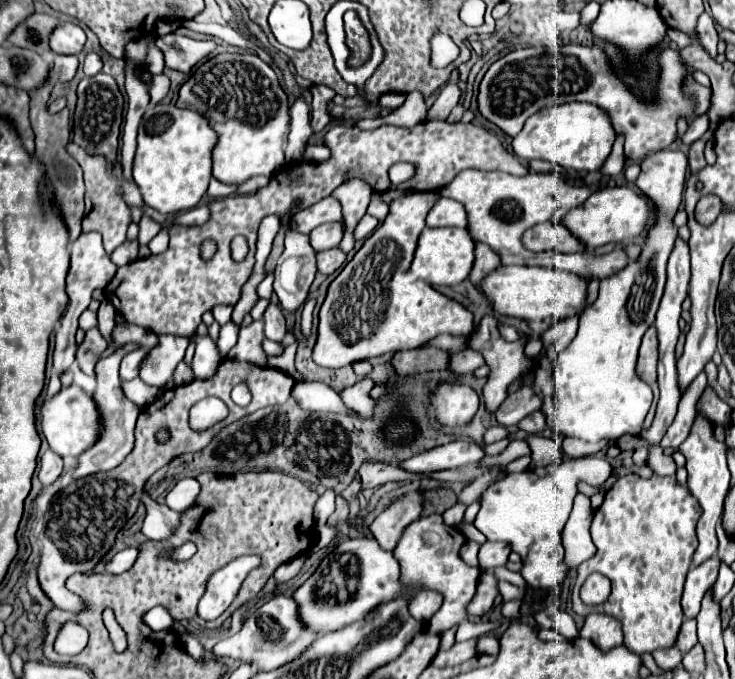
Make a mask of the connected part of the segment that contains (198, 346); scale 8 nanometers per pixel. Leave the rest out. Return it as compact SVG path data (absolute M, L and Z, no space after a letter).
M192 333L188 337L194 343L194 361L192 361L192 371L194 371L194 379L208 379L212 377L212 373L216 373L216 365L220 365L220 361L224 357L220 357L220 353L216 353L216 345L208 335L198 335Z

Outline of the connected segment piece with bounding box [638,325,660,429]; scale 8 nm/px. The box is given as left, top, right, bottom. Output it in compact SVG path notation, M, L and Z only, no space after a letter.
M650 325L650 329L646 331L642 345L640 345L640 357L638 357L638 373L640 379L646 381L653 391L653 402L651 408L644 420L644 429L649 429L659 399L658 373L656 373L656 363L658 363L658 335L656 335L656 327Z

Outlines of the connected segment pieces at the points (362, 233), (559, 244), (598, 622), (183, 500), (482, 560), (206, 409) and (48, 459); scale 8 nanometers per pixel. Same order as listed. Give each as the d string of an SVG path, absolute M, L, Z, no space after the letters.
M366 213L366 215L360 219L360 223L356 225L356 229L354 229L354 239L356 239L356 241L366 239L366 237L376 229L376 225L378 225L378 219Z
M552 221L530 227L522 235L522 245L528 251L552 249L552 251L560 251L560 253L576 253L576 251L584 249L584 245L580 245L572 237L572 233L568 233L562 225L552 225Z
M590 613L580 631L580 637L590 639L600 649L612 649L622 643L622 623L606 613Z
M184 477L168 491L166 505L174 511L184 511L194 503L198 493L200 493L200 483L194 477Z
M482 543L480 551L478 551L478 563L480 567L488 569L488 567L500 567L508 561L510 555L510 545L508 543Z
M208 397L208 399L198 401L192 407L192 411L190 411L190 425L194 429L208 429L210 425L222 421L226 415L228 415L226 405L220 399L216 399L216 397Z
M46 451L42 457L40 457L40 471L38 471L38 479L42 485L50 485L58 479L58 475L62 473L62 459L52 453L52 451Z

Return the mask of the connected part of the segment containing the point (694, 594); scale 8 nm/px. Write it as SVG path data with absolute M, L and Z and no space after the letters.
M708 559L696 567L690 567L686 583L684 583L684 595L682 595L682 609L688 619L696 617L700 611L700 601L708 587L714 585L718 577L718 559Z

